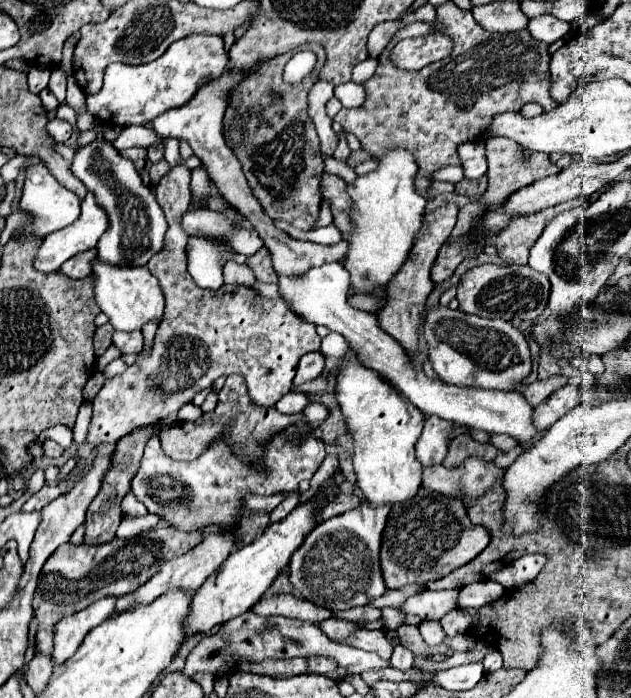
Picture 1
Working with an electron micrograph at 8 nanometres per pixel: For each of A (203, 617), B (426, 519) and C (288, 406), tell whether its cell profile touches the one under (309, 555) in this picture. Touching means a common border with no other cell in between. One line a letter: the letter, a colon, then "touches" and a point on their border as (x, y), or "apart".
A: touches (300, 545)
B: touches (379, 550)
C: apart

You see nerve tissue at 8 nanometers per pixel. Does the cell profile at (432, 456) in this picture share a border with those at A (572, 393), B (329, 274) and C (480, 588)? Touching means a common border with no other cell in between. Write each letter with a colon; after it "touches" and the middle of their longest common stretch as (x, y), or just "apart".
A: apart
B: touches (441, 419)
C: apart

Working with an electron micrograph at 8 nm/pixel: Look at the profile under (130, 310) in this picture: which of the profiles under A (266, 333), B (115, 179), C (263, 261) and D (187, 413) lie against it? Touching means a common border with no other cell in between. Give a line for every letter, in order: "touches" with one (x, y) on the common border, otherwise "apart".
A: touches (160, 288)
B: touches (117, 264)
C: apart
D: apart

